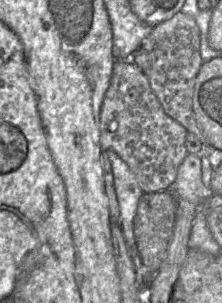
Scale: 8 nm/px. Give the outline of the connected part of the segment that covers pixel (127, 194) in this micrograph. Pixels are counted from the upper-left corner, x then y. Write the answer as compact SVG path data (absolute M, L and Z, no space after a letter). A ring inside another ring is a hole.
M104 151L112 167L114 189L120 210L120 227L137 272L141 267L141 260L134 237L134 219L143 191L129 166L114 151Z

